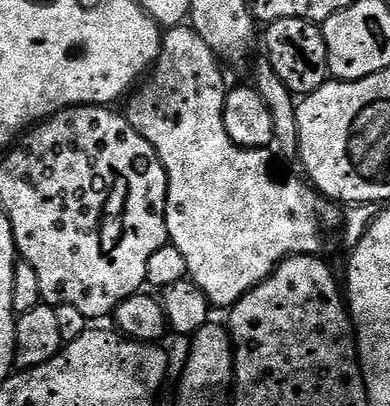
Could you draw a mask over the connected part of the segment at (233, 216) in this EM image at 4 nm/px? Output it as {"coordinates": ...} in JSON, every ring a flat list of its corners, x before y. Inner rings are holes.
{"coordinates":[[192,25,166,29,161,40,161,55,139,88,128,95,123,113,135,132,155,148,167,172,169,195,165,219,169,242,183,252,189,278,202,290,210,307,232,308,244,294,271,277,285,258,293,254,320,255,325,238,321,235,321,218,306,179,298,176,280,182,272,178,272,149,242,150,227,136,227,128,223,128,227,85,221,69,217,54,203,36,194,32]]}

